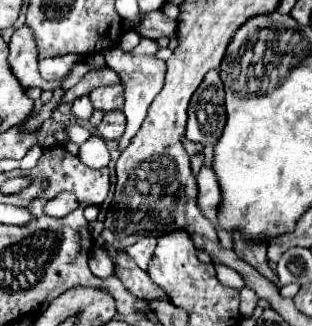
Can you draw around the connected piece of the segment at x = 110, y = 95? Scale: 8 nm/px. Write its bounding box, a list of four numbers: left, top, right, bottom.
[89,84,123,112]

